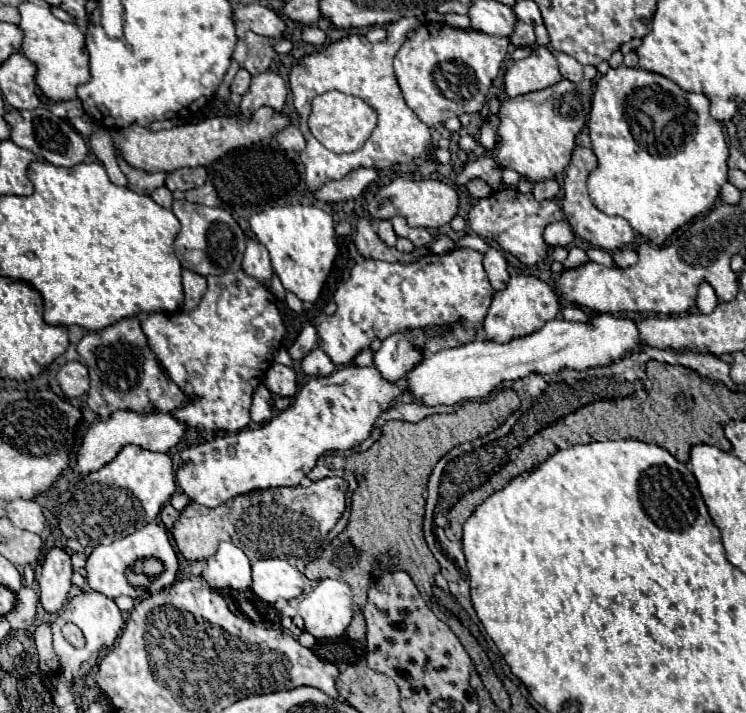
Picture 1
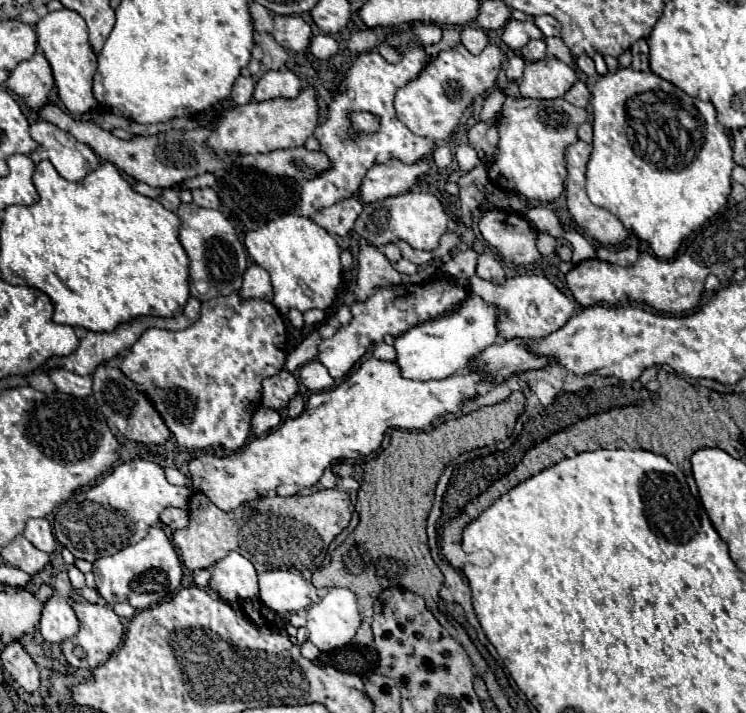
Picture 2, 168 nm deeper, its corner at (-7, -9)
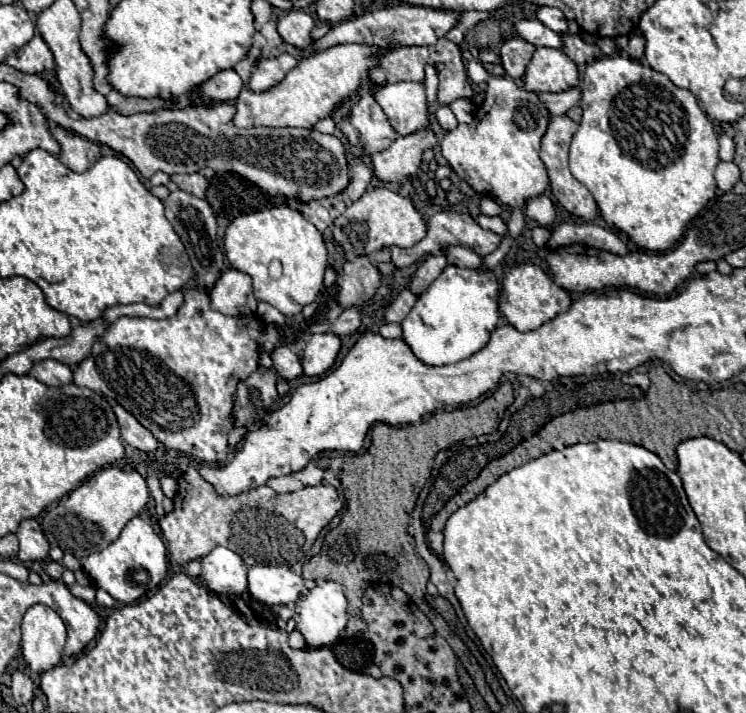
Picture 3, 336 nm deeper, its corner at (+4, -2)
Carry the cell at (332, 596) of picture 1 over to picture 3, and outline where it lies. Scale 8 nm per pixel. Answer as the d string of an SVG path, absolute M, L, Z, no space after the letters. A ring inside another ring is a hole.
M316 581L316 587L306 597L296 601L294 621L298 623L298 629L304 635L308 645L312 645L312 647L328 647L340 637L342 629L346 627L346 621L348 621L346 607L348 607L348 603L346 603L342 585L338 585L334 581Z

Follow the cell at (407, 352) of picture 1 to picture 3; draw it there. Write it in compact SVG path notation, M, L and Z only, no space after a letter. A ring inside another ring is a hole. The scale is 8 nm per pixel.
M448 265L440 277L434 279L430 287L418 295L412 311L402 321L402 339L426 365L458 363L480 351L488 343L490 333L498 327L498 297L500 287L492 271Z

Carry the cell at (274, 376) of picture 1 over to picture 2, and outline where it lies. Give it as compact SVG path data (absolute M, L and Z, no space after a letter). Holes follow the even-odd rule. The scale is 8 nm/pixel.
M281 370L279 374L263 380L263 400L261 402L267 408L281 410L289 404L291 398L295 398L297 390L299 390L297 378L289 374L287 370Z

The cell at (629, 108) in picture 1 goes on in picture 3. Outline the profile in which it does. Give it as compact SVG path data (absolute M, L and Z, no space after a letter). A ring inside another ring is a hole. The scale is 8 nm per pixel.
M620 55L594 59L584 71L580 91L584 115L570 145L572 175L596 199L600 217L628 235L632 243L648 251L668 251L676 247L688 221L716 197L714 169L720 159L718 137L710 119L688 89L680 89L666 75Z

